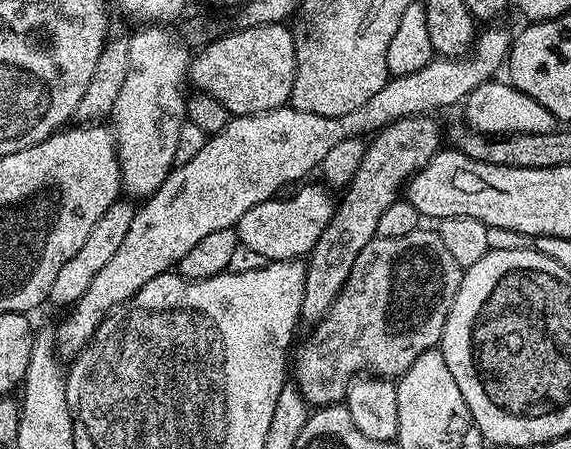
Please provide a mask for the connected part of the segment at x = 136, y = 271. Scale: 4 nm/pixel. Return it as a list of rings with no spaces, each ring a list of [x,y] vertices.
[[[486,27],[486,28],[483,28],[483,29],[486,29],[486,30],[484,30],[483,33],[482,33],[482,30],[481,30],[481,32],[479,32],[477,34],[477,36],[475,36],[474,43],[470,47],[470,52],[463,53],[461,57],[439,57],[439,56],[435,56],[433,61],[430,61],[424,67],[420,67],[420,71],[412,71],[412,75],[400,75],[399,77],[390,77],[389,80],[387,80],[386,85],[384,87],[380,87],[380,91],[376,91],[376,95],[372,95],[372,99],[368,99],[368,103],[364,103],[360,107],[356,107],[356,111],[348,111],[348,115],[340,115],[339,117],[325,117],[324,115],[316,115],[315,113],[309,113],[308,111],[300,111],[299,109],[295,109],[293,107],[283,107],[281,109],[273,109],[272,111],[264,111],[263,113],[252,113],[252,114],[250,114],[249,117],[240,117],[240,116],[237,116],[237,115],[231,116],[230,121],[224,127],[224,131],[220,131],[219,133],[215,133],[209,139],[203,140],[203,141],[206,141],[206,142],[204,142],[203,145],[200,146],[199,149],[196,150],[195,153],[192,154],[191,157],[187,159],[186,162],[184,162],[185,160],[183,160],[181,163],[175,164],[174,168],[170,170],[169,175],[167,175],[167,177],[164,179],[164,183],[158,188],[158,190],[155,191],[154,194],[151,195],[151,197],[145,198],[145,200],[143,200],[141,202],[142,210],[140,210],[139,213],[136,214],[135,217],[131,219],[130,226],[127,227],[126,234],[123,235],[122,241],[121,241],[121,237],[120,237],[120,240],[117,242],[117,244],[115,244],[114,254],[112,255],[112,259],[108,259],[108,263],[104,263],[104,267],[100,267],[100,271],[96,271],[96,279],[92,279],[92,287],[88,287],[88,291],[84,291],[84,295],[77,301],[77,303],[75,305],[73,305],[73,307],[69,310],[69,312],[67,312],[67,313],[70,313],[70,314],[68,314],[67,317],[64,318],[63,321],[59,323],[59,325],[56,325],[56,352],[57,352],[58,356],[59,356],[59,358],[73,359],[73,358],[77,357],[78,354],[81,353],[83,349],[85,349],[86,344],[88,344],[88,342],[91,341],[91,339],[94,338],[94,333],[100,327],[100,323],[102,322],[102,320],[104,320],[105,317],[107,317],[107,315],[110,312],[112,312],[112,310],[115,307],[124,304],[124,302],[126,300],[128,300],[128,298],[131,297],[132,295],[136,295],[136,291],[140,291],[140,287],[144,287],[144,283],[148,283],[152,279],[156,279],[157,277],[160,276],[161,273],[169,273],[169,272],[171,272],[171,270],[173,270],[175,268],[175,266],[177,266],[178,261],[180,259],[184,259],[184,255],[188,255],[188,251],[192,251],[192,247],[196,247],[196,243],[200,243],[200,239],[205,239],[206,236],[212,235],[212,231],[224,231],[225,229],[234,229],[235,226],[237,226],[238,220],[240,219],[240,215],[244,215],[244,211],[248,211],[252,207],[256,207],[256,203],[264,203],[265,201],[274,199],[276,197],[276,195],[277,195],[277,191],[279,190],[279,188],[284,183],[292,183],[292,182],[297,182],[298,183],[298,182],[301,182],[303,179],[306,179],[306,178],[301,179],[301,177],[308,176],[309,173],[313,171],[313,169],[314,169],[314,172],[315,172],[315,170],[317,170],[319,168],[319,166],[321,166],[322,160],[324,159],[324,155],[328,155],[328,150],[330,150],[332,147],[336,147],[336,143],[340,143],[340,139],[348,139],[349,137],[362,137],[362,136],[365,136],[365,135],[370,135],[370,134],[373,134],[375,131],[377,131],[379,129],[383,129],[384,127],[388,127],[392,123],[396,123],[400,119],[404,119],[405,117],[421,117],[423,115],[430,115],[430,114],[433,114],[435,112],[433,109],[446,109],[446,108],[449,107],[449,105],[456,104],[457,101],[458,101],[458,104],[462,103],[462,102],[465,102],[466,98],[469,97],[470,92],[472,92],[473,89],[475,89],[476,87],[480,87],[483,83],[485,83],[485,81],[491,80],[491,78],[493,78],[495,76],[495,74],[497,74],[497,73],[494,73],[494,72],[496,72],[497,69],[501,67],[501,65],[502,65],[502,68],[503,68],[503,66],[505,66],[507,64],[507,61],[508,61],[508,58],[509,58],[509,55],[510,55],[510,47],[511,47],[511,44],[512,44],[512,33],[509,33],[509,31],[506,30],[506,29],[494,29],[494,28],[498,28],[498,27]]]

